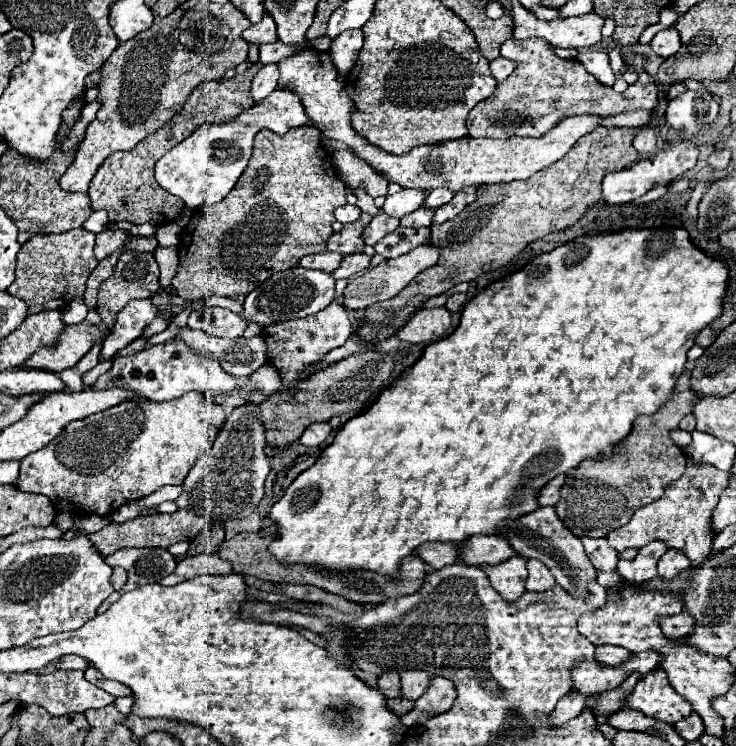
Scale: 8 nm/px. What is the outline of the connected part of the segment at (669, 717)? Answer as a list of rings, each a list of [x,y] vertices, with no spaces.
[[[662,667],[646,673],[646,677],[636,683],[634,691],[626,699],[626,707],[642,711],[644,715],[654,717],[656,721],[664,721],[670,725],[690,715],[692,711],[688,701],[684,701],[684,697],[680,697],[672,689]]]

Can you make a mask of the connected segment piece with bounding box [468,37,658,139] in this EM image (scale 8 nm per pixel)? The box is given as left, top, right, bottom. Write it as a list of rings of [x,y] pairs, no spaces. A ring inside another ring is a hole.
[[[540,37],[530,39],[508,39],[500,47],[502,57],[516,63],[514,73],[496,85],[492,97],[480,101],[472,113],[468,115],[468,133],[470,137],[492,137],[492,139],[508,139],[512,135],[522,137],[542,137],[560,119],[570,115],[598,115],[612,117],[632,109],[654,109],[658,101],[658,89],[654,77],[646,71],[650,63],[648,57],[640,53],[626,51],[622,55],[624,63],[638,71],[636,83],[632,83],[624,93],[616,93],[612,87],[596,81],[580,61],[576,59],[560,59],[552,45]]]

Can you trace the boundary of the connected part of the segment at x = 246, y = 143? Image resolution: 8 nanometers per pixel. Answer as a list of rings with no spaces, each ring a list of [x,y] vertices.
[[[276,89],[260,105],[250,107],[234,121],[228,123],[206,123],[198,127],[190,137],[170,149],[156,163],[156,181],[168,193],[180,197],[188,210],[198,209],[202,205],[222,201],[230,189],[236,185],[242,175],[248,159],[252,155],[252,139],[260,129],[272,129],[274,133],[284,135],[290,127],[310,125],[308,117],[300,105],[300,99],[286,89]]]

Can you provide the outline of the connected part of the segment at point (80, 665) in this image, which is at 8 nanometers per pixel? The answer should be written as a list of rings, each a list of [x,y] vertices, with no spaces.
[[[64,655],[58,663],[58,669],[80,669],[86,671],[88,669],[88,661],[80,655]]]

